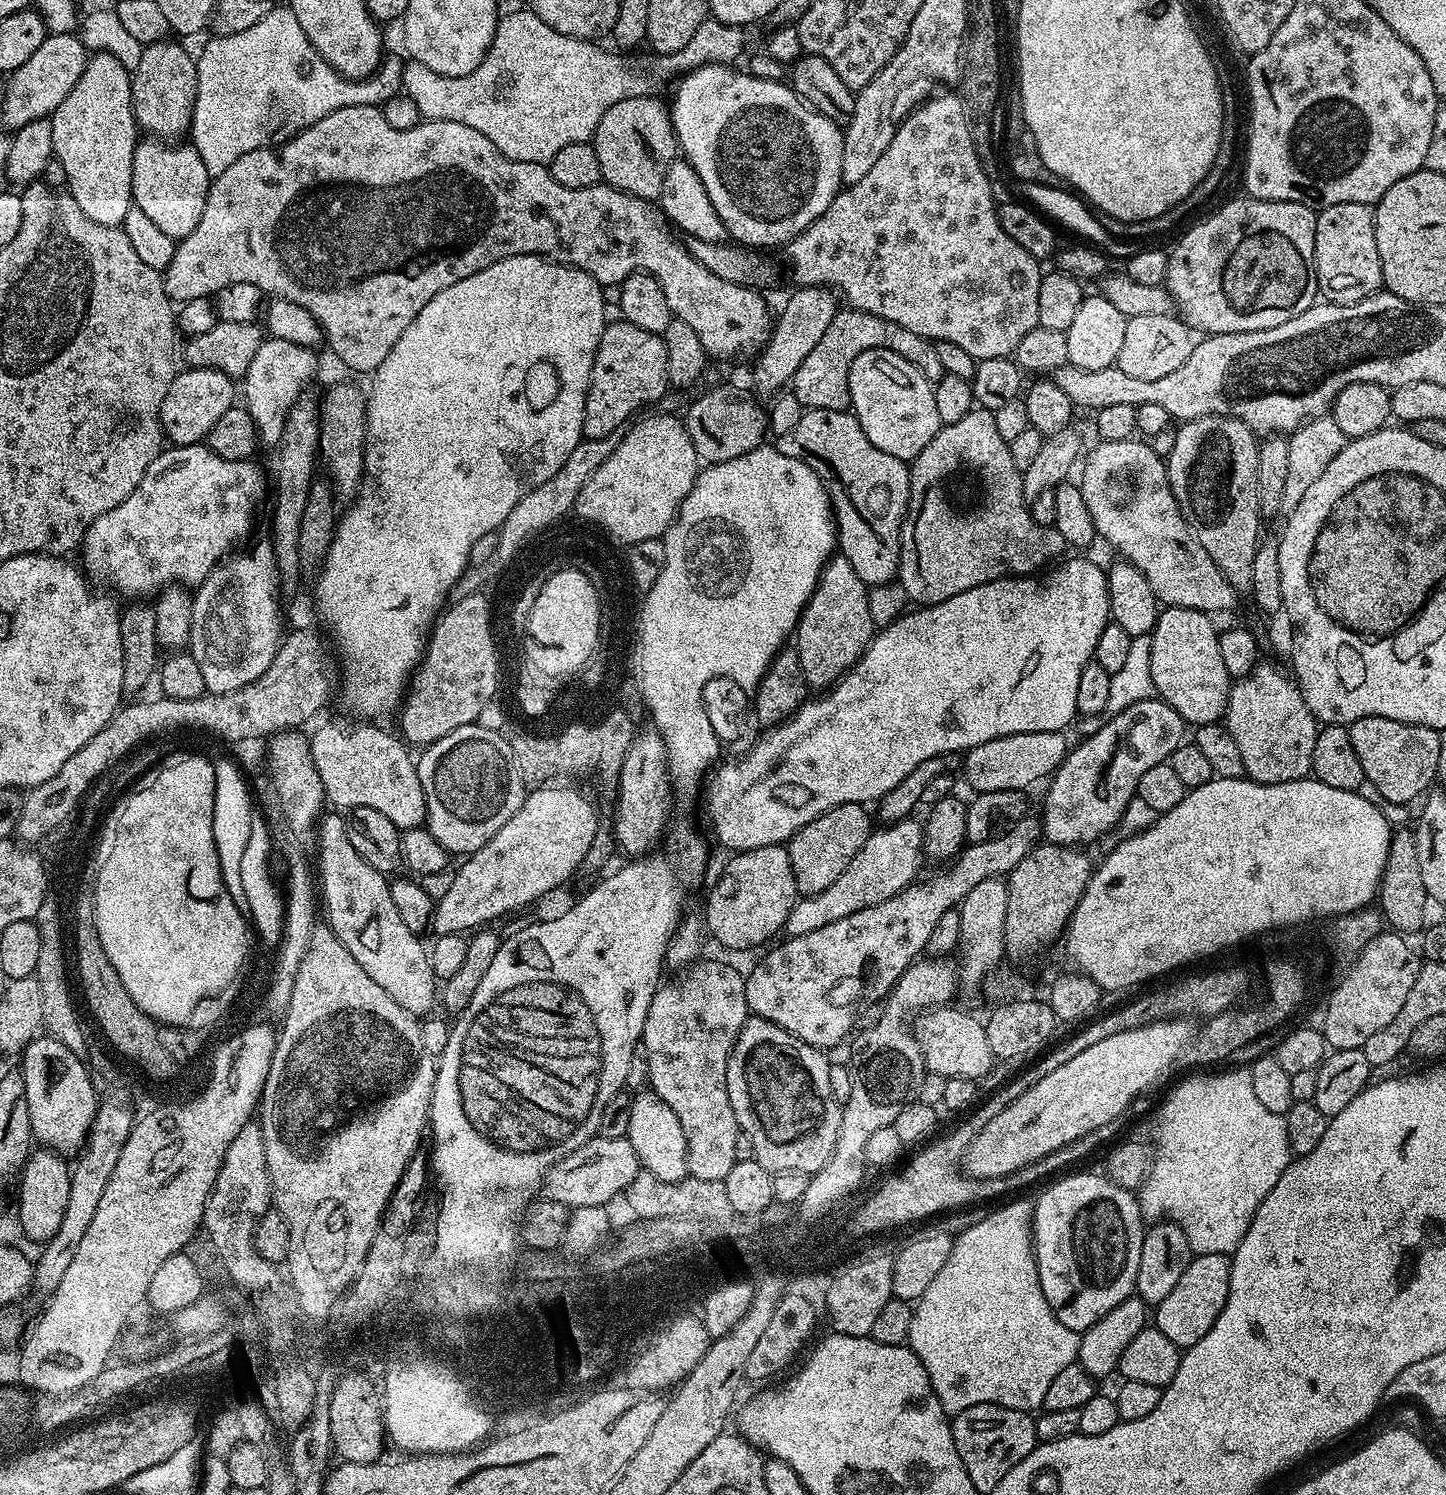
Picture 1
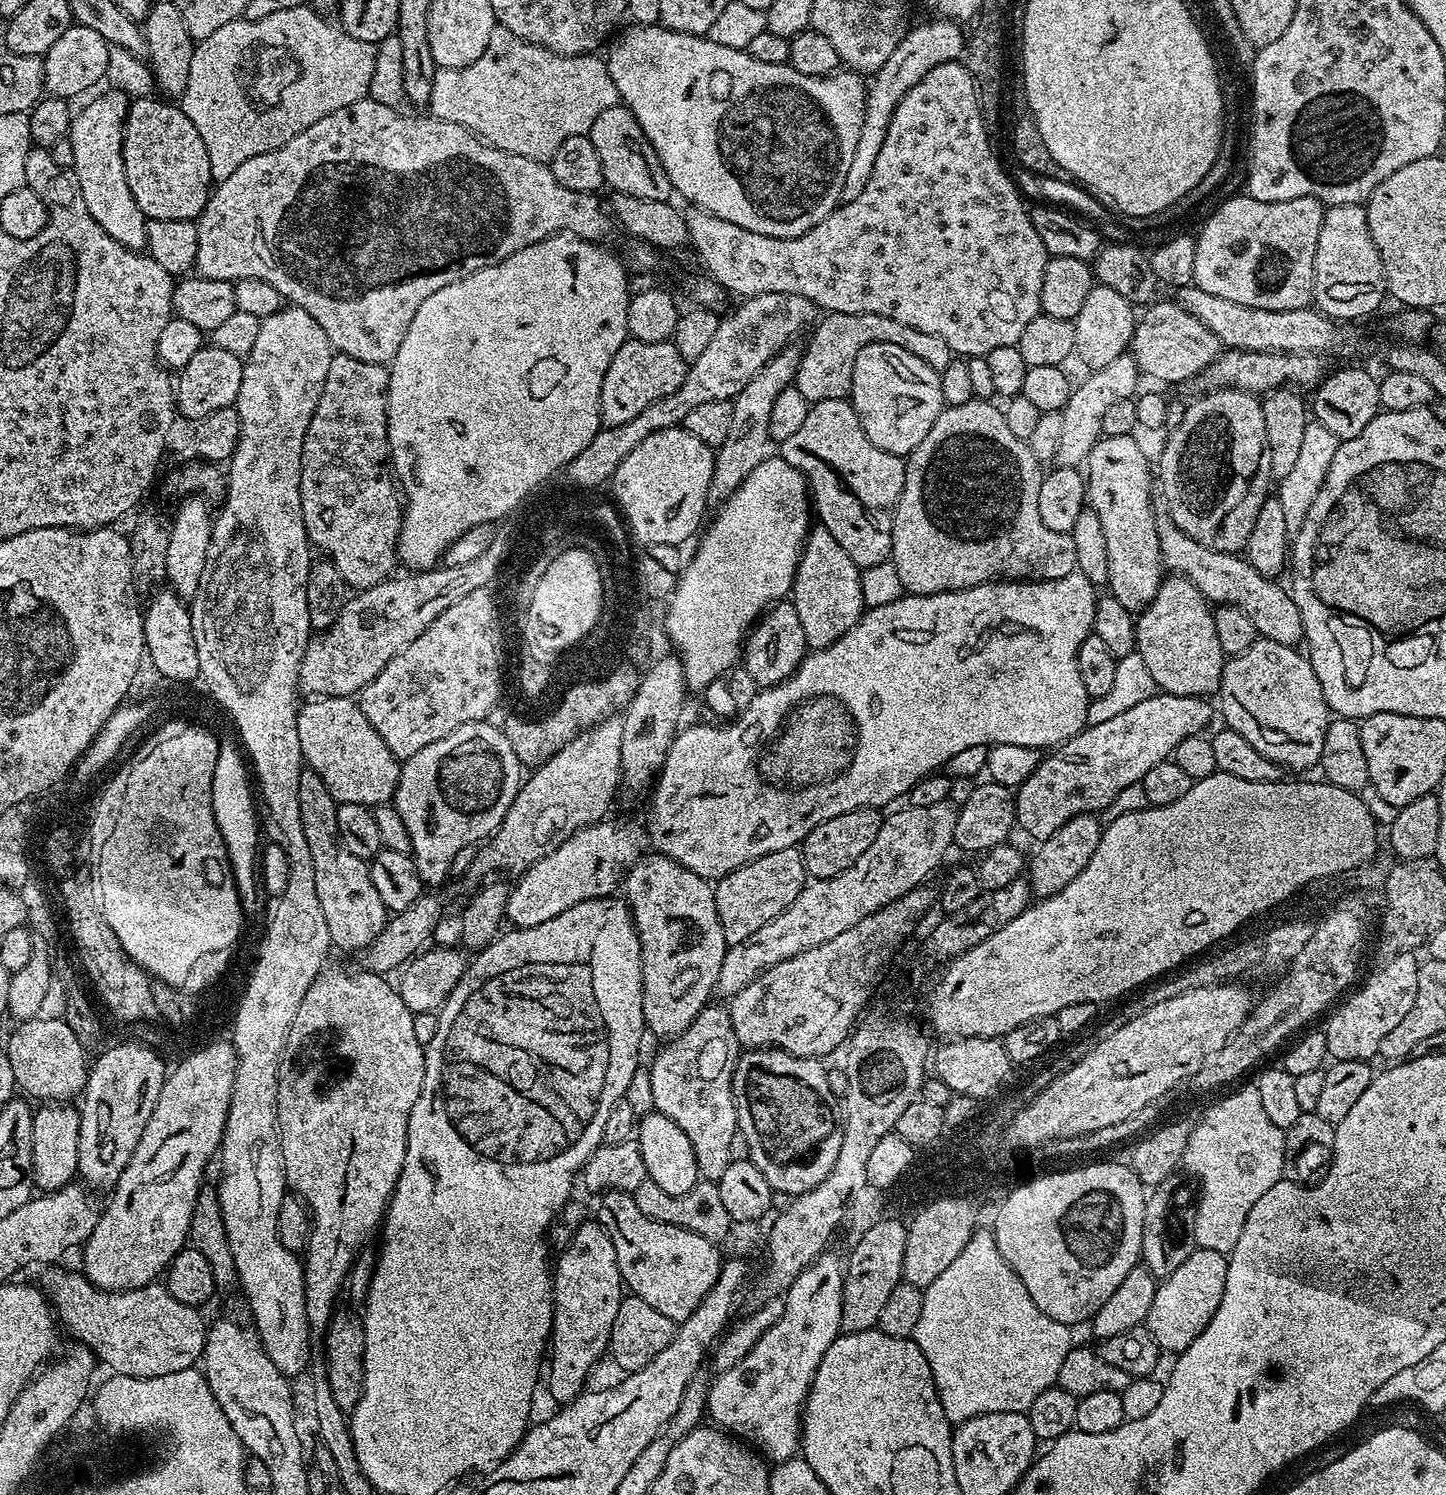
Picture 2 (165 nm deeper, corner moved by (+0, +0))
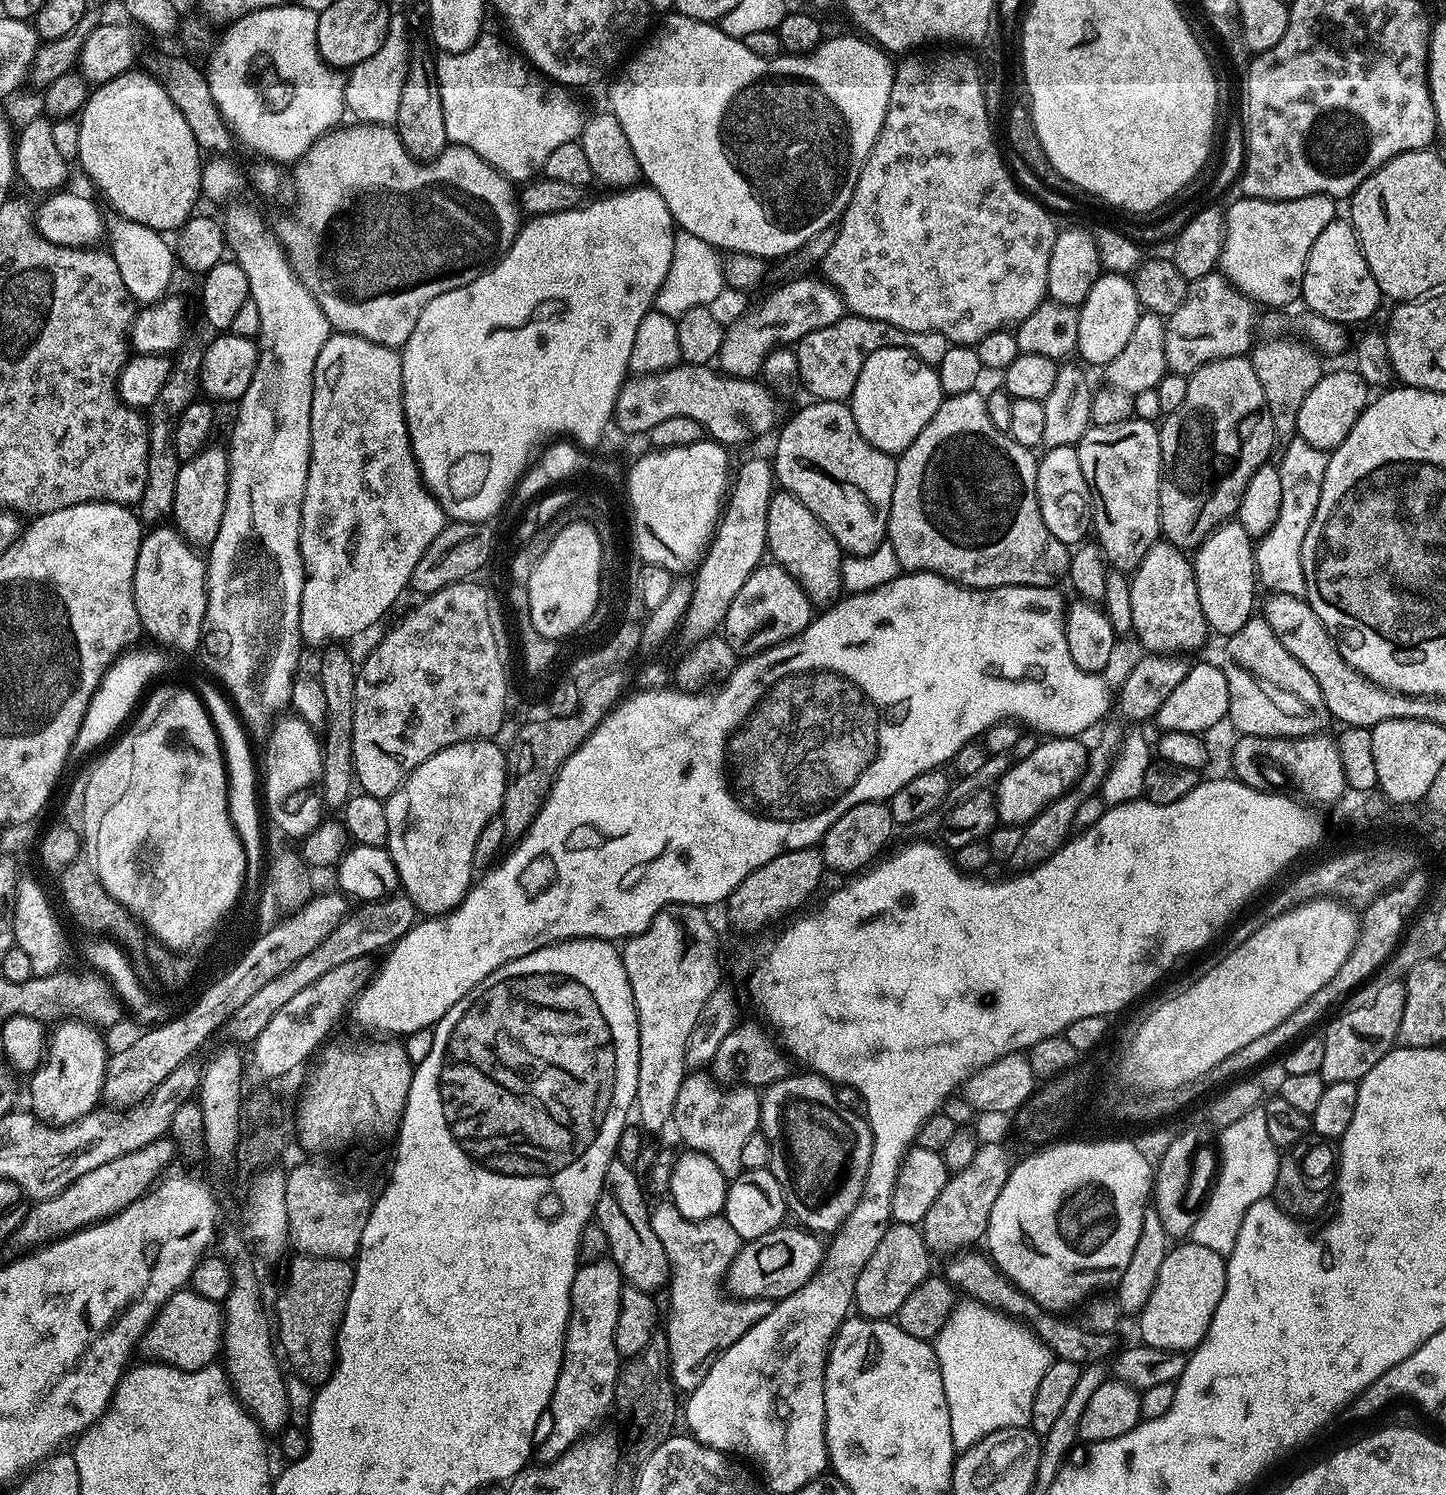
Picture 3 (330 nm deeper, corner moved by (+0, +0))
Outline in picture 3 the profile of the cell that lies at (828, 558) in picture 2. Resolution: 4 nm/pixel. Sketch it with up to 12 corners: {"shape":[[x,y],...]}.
{"shape":[[783,490],[766,518],[771,559],[813,605],[841,595],[842,550]]}

